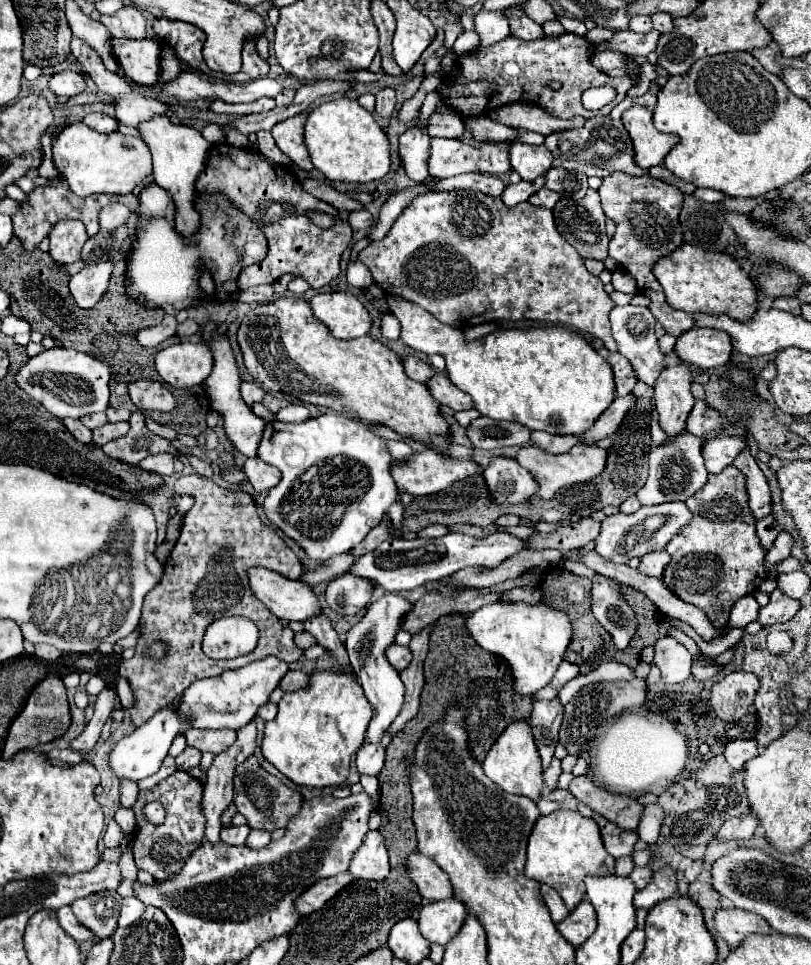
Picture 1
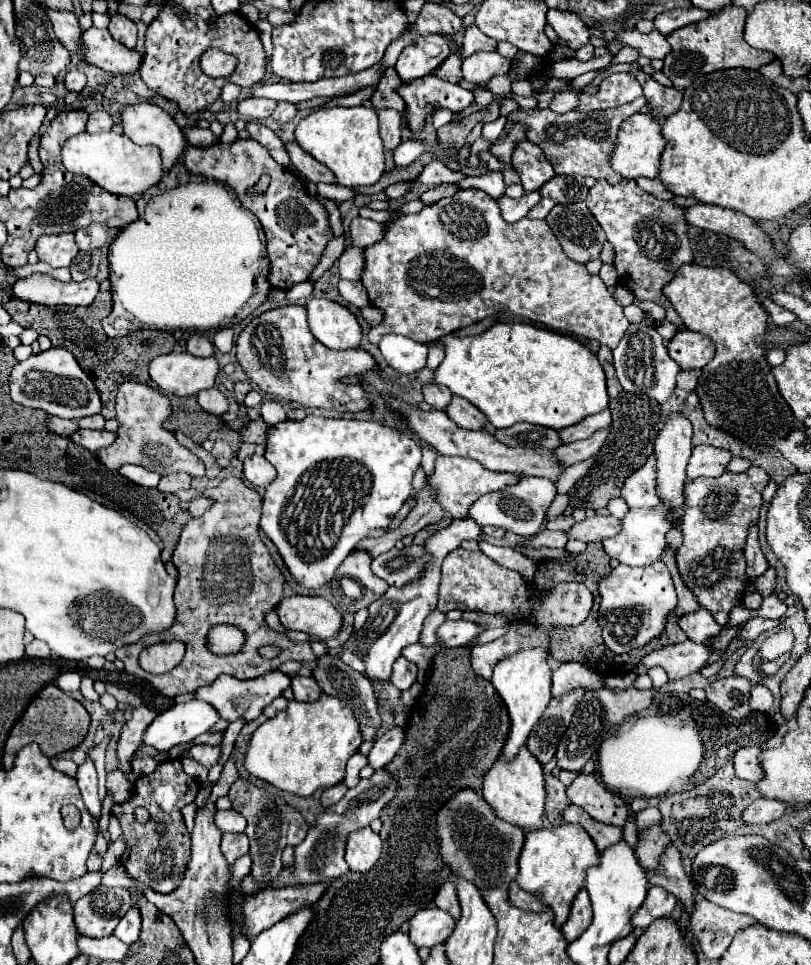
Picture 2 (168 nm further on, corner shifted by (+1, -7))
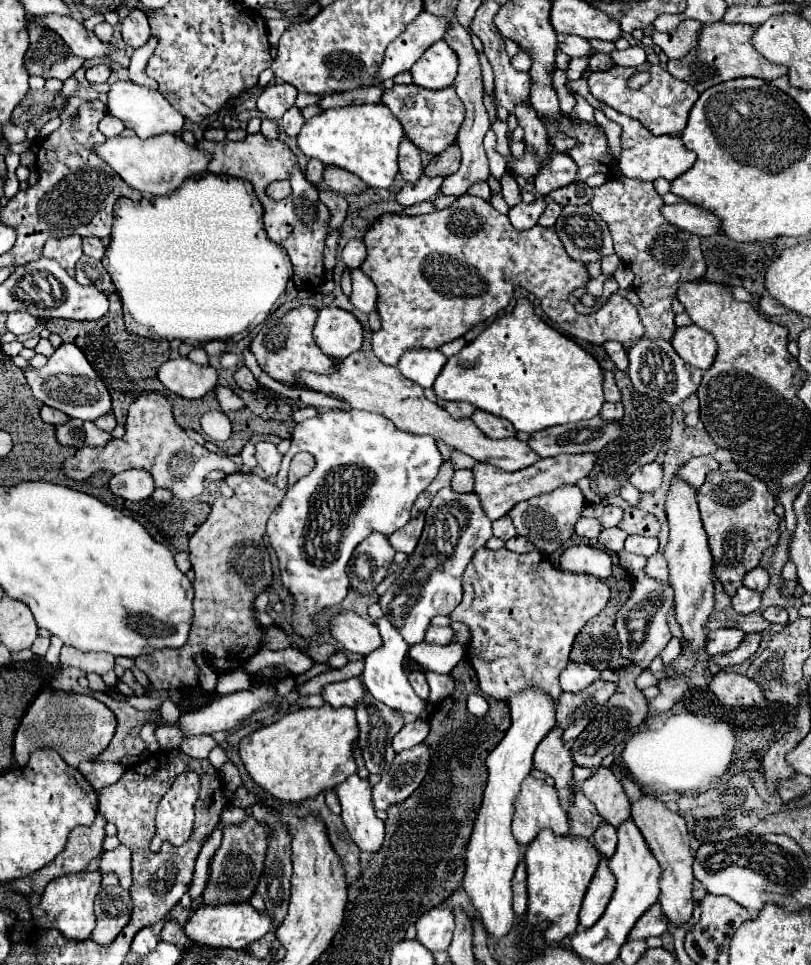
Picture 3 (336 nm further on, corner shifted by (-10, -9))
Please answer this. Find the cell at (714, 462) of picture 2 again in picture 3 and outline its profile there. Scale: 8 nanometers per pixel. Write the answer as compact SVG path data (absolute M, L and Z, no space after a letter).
M702 455L702 457L692 457L678 473L684 481L692 483L694 489L698 489L704 483L708 471L716 471L716 469L720 469L720 463L712 455Z

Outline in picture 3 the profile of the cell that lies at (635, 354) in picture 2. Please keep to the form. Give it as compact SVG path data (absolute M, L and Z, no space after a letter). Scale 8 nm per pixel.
M640 339L632 345L632 349L628 351L628 359L630 359L630 367L628 367L628 377L632 381L632 385L636 387L636 391L666 401L670 405L678 405L682 403L688 395L692 395L702 379L702 371L696 367L690 367L686 361L682 361L678 357L678 353L674 351L672 343L666 339Z

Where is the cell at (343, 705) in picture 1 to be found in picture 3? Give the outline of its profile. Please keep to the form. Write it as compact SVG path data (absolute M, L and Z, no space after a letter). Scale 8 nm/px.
M324 703L318 709L298 709L276 723L262 727L242 739L240 743L240 757L252 775L254 783L258 783L262 789L272 793L280 801L304 801L310 797L316 797L318 793L324 793L326 789L334 789L336 785L344 783L350 775L358 771L358 765L354 761L354 745L358 743L358 721L352 707L330 707Z

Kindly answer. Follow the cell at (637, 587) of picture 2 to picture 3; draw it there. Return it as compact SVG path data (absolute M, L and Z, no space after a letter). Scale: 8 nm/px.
M644 569L632 573L632 593L628 601L616 613L616 631L622 645L622 657L646 669L650 661L662 653L662 649L672 639L668 627L668 615L674 611L674 589L670 583L662 583L650 577Z

